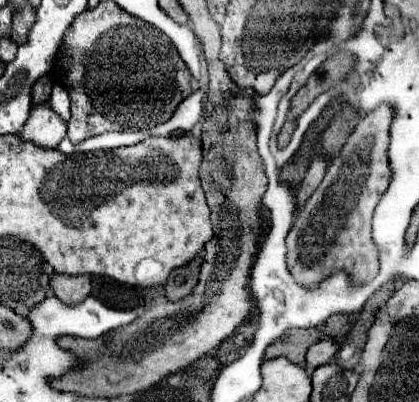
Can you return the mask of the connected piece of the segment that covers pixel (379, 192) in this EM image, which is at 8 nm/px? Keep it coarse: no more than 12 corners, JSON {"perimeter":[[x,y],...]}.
{"perimeter":[[395,111],[363,115],[299,209],[301,285],[377,275],[371,217],[391,181]]}

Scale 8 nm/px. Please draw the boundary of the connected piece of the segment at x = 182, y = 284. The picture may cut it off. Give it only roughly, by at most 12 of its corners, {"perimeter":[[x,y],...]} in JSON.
{"perimeter":[[201,257],[175,269],[165,283],[169,301],[181,301],[195,289]]}

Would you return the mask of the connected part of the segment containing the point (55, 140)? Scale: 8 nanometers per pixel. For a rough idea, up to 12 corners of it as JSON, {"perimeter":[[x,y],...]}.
{"perimeter":[[49,107],[31,109],[17,137],[57,149],[67,125]]}

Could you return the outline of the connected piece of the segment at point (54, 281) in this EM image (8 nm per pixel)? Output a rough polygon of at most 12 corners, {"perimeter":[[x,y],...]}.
{"perimeter":[[53,275],[51,289],[65,303],[79,303],[91,293],[85,275]]}

